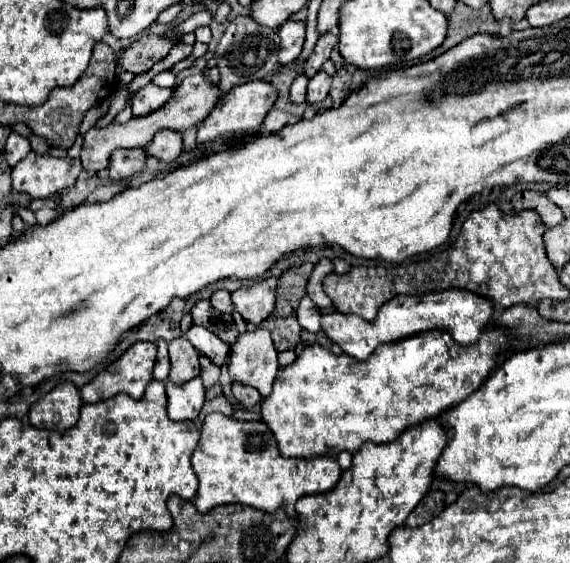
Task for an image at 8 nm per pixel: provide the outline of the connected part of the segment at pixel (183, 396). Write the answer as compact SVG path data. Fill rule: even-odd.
M192 378L184 384L164 382L168 394L168 418L176 422L196 420L204 404L204 386L200 378Z

